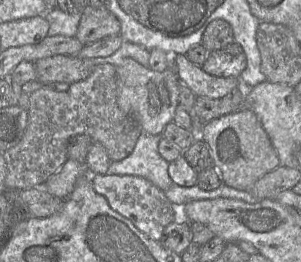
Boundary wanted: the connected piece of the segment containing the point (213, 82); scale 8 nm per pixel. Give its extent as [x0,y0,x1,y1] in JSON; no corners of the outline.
[168,52,238,98]

